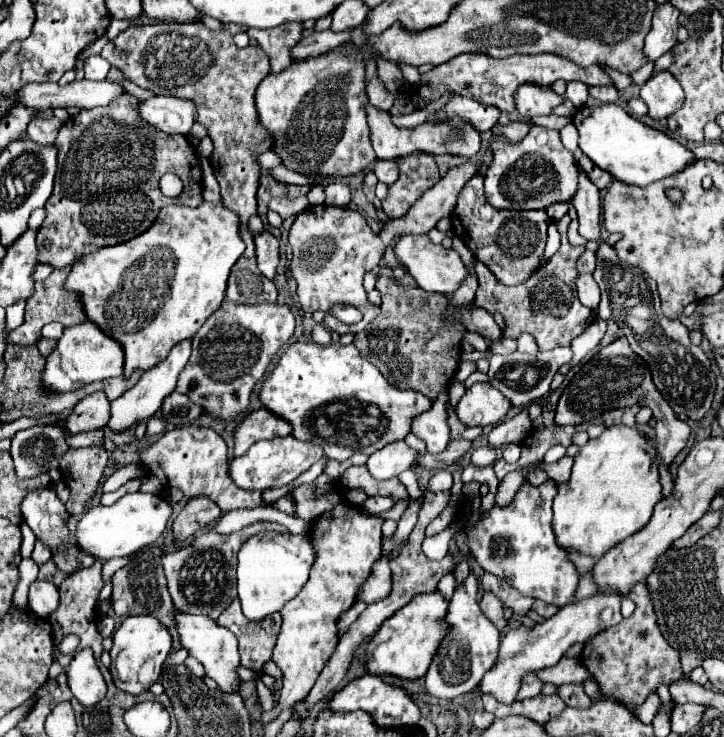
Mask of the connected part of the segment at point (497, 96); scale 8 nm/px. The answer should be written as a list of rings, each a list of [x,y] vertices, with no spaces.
[[[464,53],[464,55],[458,55],[458,57],[438,65],[438,67],[434,67],[432,71],[424,73],[418,89],[414,89],[414,91],[418,93],[418,97],[430,99],[430,101],[438,99],[446,91],[454,91],[454,93],[466,95],[466,97],[470,97],[478,103],[494,105],[500,111],[516,113],[514,91],[518,91],[518,87],[522,83],[538,83],[540,87],[546,87],[546,85],[552,85],[558,79],[582,81],[586,85],[614,85],[602,65],[578,67],[574,61],[562,59],[560,55],[554,55],[554,53],[512,55],[512,57],[506,57],[506,59],[494,59],[486,53]]]

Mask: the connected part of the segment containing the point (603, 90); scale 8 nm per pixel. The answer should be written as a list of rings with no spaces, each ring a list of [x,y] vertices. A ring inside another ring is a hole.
[[[588,87],[588,93],[600,103],[614,103],[618,99],[616,87]]]

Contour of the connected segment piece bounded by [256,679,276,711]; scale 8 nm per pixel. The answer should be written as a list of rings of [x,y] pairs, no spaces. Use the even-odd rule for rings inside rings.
[[[260,679],[256,680],[256,688],[259,700],[264,711],[270,711],[275,707],[272,691],[262,683]]]

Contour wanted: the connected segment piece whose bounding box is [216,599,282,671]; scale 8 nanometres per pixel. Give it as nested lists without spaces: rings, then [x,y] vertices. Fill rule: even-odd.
[[[234,599],[230,607],[216,619],[218,625],[230,629],[240,643],[242,665],[252,671],[262,671],[272,659],[272,649],[278,639],[282,617],[274,613],[262,621],[248,621],[240,609],[240,601]]]

